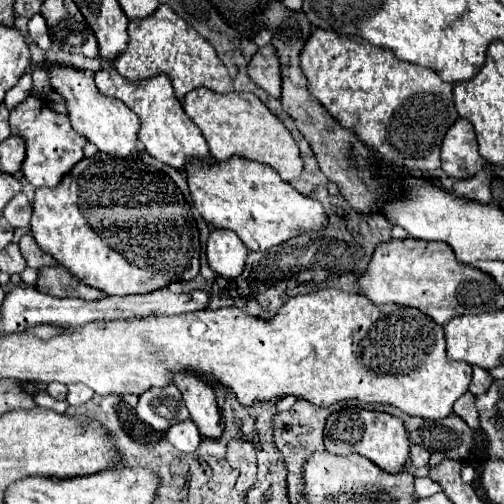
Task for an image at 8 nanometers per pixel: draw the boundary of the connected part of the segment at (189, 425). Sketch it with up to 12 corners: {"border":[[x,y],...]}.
{"border":[[192,420],[168,428],[166,438],[182,452],[194,452],[200,432]]}

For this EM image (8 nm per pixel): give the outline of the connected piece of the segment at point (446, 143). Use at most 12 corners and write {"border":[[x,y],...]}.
{"border":[[458,118],[442,140],[448,178],[472,178],[486,160],[474,128]]}

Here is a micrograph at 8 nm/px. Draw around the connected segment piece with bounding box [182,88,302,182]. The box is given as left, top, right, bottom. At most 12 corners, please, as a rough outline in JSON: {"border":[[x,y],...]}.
{"border":[[196,88],[182,108],[212,158],[300,174],[298,144],[250,92]]}

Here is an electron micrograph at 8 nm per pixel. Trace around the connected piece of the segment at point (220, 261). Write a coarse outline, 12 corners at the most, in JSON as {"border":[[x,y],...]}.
{"border":[[228,230],[208,236],[208,266],[236,278],[248,248]]}

